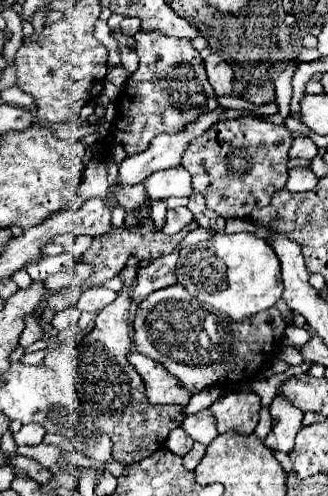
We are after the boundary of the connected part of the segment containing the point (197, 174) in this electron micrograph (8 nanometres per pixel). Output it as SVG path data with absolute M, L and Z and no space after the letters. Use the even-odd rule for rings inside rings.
M239 117L239 119L221 121L213 125L209 131L205 131L205 135L193 139L193 143L183 155L181 165L191 173L193 189L207 199L209 209L213 209L225 219L245 217L253 209L269 205L273 193L277 189L283 189L287 181L287 161L289 161L291 143L293 143L293 133L285 125L275 125L255 117Z

